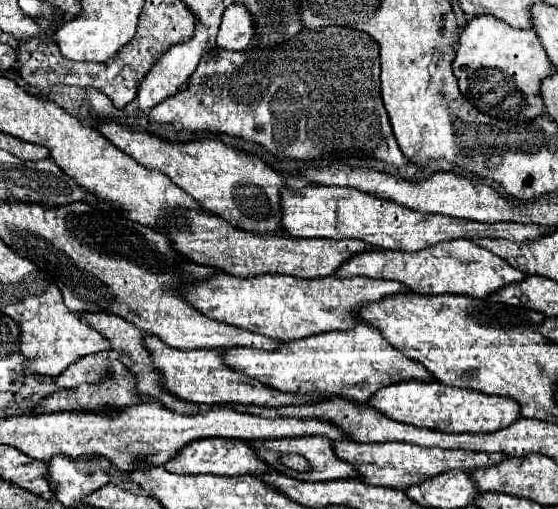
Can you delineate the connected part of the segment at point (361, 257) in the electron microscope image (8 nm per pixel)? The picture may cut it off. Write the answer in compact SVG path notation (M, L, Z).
M451 240L439 242L431 248L419 252L401 252L401 250L373 250L353 256L345 262L335 276L353 278L353 276L367 276L367 278L391 278L403 282L417 294L437 296L437 294L463 294L471 298L487 298L489 294L497 292L503 286L513 282L521 282L527 278L525 272L519 272L511 264L503 262L503 258L495 256L493 252L477 246L471 240Z

